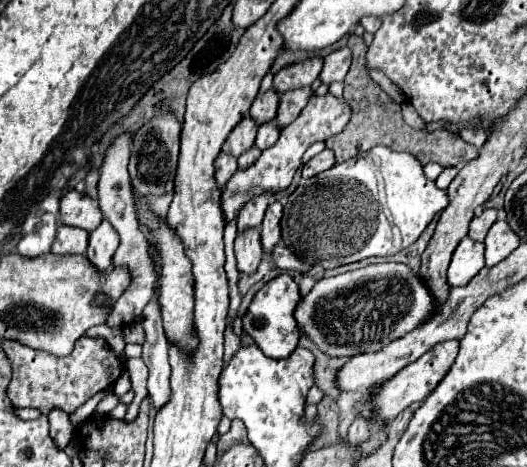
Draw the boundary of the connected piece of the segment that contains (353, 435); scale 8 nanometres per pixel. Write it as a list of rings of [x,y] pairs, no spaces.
[[[357,418],[349,428],[347,444],[349,446],[363,446],[363,442],[367,442],[367,438],[371,438],[371,426],[365,418]]]

